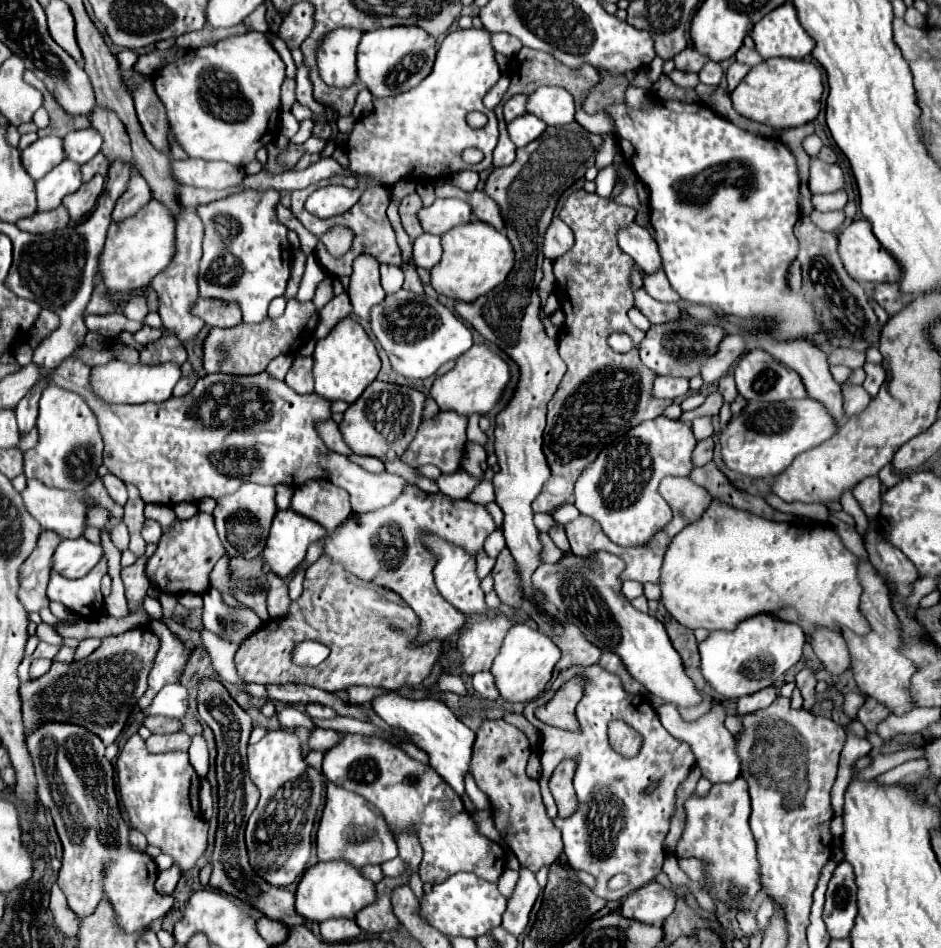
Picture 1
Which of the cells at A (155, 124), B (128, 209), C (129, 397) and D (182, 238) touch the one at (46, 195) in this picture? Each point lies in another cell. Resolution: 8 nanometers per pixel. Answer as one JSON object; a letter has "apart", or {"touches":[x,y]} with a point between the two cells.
{"A":"apart","B":"apart","C":"apart","D":"apart"}

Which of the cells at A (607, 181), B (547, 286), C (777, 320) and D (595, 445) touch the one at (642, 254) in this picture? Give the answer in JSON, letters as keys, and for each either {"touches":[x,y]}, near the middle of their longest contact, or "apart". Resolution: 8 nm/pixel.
{"A":"apart","B":"apart","C":{"touches":[659,251]},"D":{"touches":[620,247]}}

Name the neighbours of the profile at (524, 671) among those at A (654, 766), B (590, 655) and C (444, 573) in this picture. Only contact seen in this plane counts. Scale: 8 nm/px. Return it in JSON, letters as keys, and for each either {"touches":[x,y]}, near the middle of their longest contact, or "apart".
{"A":{"touches":[535,698]},"B":{"touches":[559,649]},"C":"apart"}

